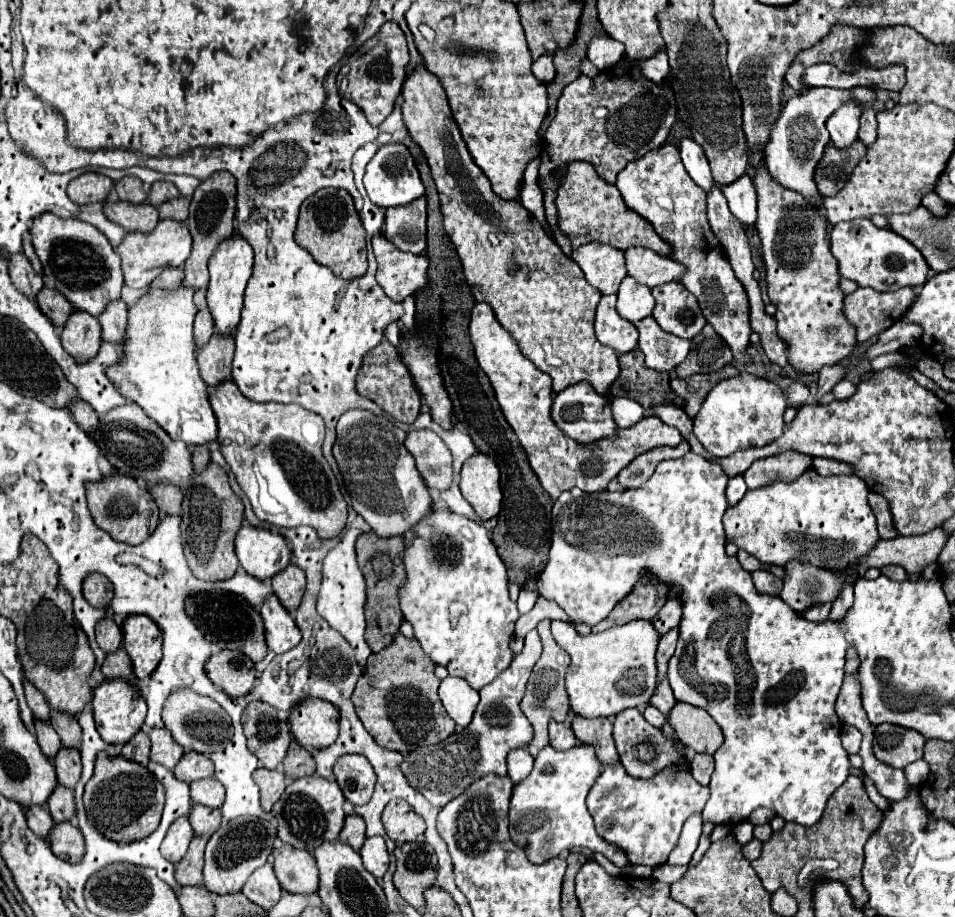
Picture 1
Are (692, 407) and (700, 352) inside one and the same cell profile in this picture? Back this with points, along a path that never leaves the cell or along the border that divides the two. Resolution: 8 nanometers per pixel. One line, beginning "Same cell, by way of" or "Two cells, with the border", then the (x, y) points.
Two cells, with the border (674, 375), (679, 378), (688, 378), (693, 376), (693, 374), (709, 374), (709, 372), (719, 371), (731, 363)

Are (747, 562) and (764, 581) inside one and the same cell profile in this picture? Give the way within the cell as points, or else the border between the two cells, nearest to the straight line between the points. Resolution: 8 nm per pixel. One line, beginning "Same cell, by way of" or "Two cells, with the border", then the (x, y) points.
Two cells, with the border (751, 573), (763, 569), (768, 570), (769, 572), (771, 572), (771, 574), (774, 574), (779, 578), (784, 579)

